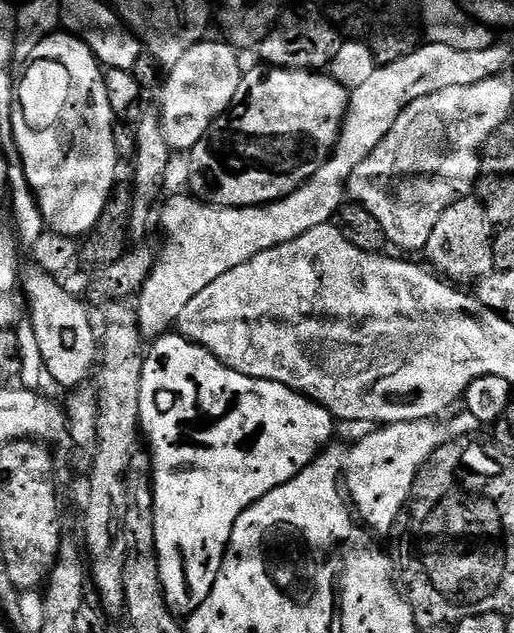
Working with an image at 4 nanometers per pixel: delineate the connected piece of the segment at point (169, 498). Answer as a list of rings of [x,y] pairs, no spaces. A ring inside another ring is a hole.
[[[177,331],[165,333],[149,346],[144,363],[144,371],[140,381],[140,423],[141,436],[150,443],[152,456],[152,484],[154,486],[154,526],[156,527],[156,551],[158,552],[158,570],[162,580],[162,592],[166,595],[166,606],[175,615],[189,615],[196,612],[208,599],[212,587],[222,569],[222,560],[226,557],[226,548],[230,546],[230,536],[234,524],[240,514],[249,505],[255,505],[268,491],[276,486],[288,483],[300,471],[314,462],[315,457],[335,440],[334,425],[336,418],[317,401],[302,396],[295,389],[281,385],[279,381],[265,381],[248,375],[240,375],[240,371],[232,371],[216,355],[212,355],[204,347],[192,343]]]

